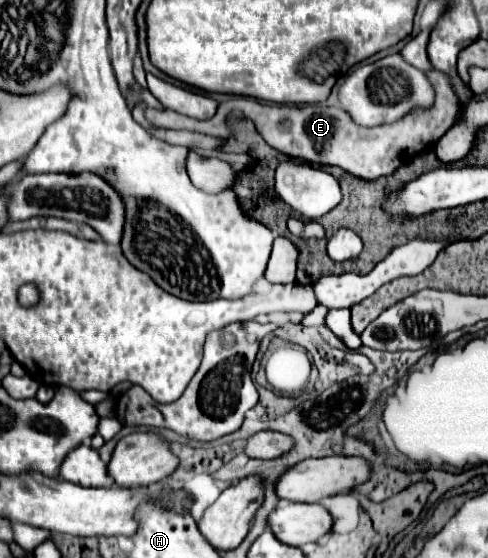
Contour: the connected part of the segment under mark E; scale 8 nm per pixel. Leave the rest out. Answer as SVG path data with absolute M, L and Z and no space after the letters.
M425 71L427 79L431 81L435 89L435 101L427 109L413 109L409 111L403 119L389 123L389 125L377 125L371 129L365 127L355 127L351 123L351 117L339 109L339 107L325 107L325 105L307 105L307 107L289 107L289 105L263 105L247 97L237 97L219 103L219 109L215 117L207 121L195 121L191 117L167 111L167 109L155 109L147 107L145 109L145 119L153 123L155 127L165 127L165 129L185 129L185 131L197 131L213 137L227 137L227 125L225 119L231 113L231 109L239 109L245 117L249 117L263 139L277 151L289 155L289 157L299 157L309 163L317 165L337 165L345 169L347 173L361 177L361 179L379 179L383 175L391 175L397 167L403 163L409 163L419 151L425 151L433 147L441 135L451 127L461 121L463 108L459 109L457 115L457 99L455 93L451 91L451 85L439 71Z

